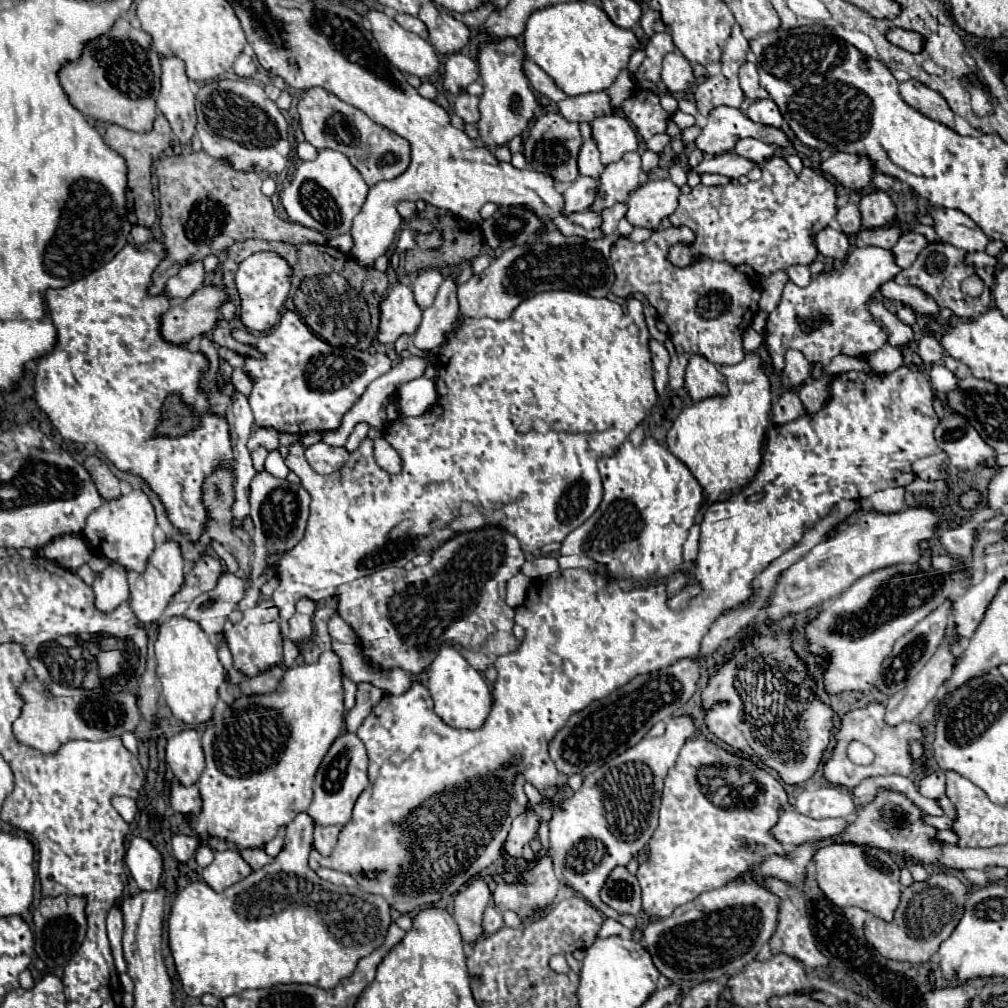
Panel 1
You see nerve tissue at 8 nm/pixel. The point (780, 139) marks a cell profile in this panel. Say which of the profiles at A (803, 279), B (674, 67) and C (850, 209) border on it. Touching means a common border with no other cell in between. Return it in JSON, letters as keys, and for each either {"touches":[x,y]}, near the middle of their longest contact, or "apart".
{"A":"apart","B":"apart","C":"apart"}

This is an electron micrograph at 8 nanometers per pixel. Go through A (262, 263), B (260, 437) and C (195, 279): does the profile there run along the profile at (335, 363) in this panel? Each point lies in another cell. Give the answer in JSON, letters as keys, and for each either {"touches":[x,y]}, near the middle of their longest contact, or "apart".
{"A":{"touches":[265,330]},"B":{"touches":[267,427]},"C":"apart"}

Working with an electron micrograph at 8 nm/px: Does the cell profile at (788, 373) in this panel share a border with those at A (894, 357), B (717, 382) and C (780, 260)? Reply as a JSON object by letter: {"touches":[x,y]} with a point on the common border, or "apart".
{"A":"apart","B":"apart","C":"apart"}

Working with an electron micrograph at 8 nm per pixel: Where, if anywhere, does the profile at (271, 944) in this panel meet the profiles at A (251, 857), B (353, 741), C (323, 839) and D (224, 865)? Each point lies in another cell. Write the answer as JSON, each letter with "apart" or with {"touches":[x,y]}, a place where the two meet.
{"A":{"touches":[264,865]},"B":{"touches":[310,817]},"C":{"touches":[312,836]},"D":{"touches":[226,887]}}

